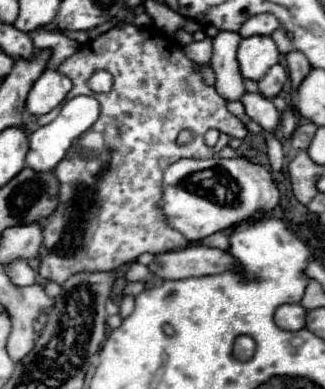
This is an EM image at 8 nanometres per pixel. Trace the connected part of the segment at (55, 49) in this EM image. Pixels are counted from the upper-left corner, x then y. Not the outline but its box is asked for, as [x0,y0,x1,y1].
[30,28,78,68]

